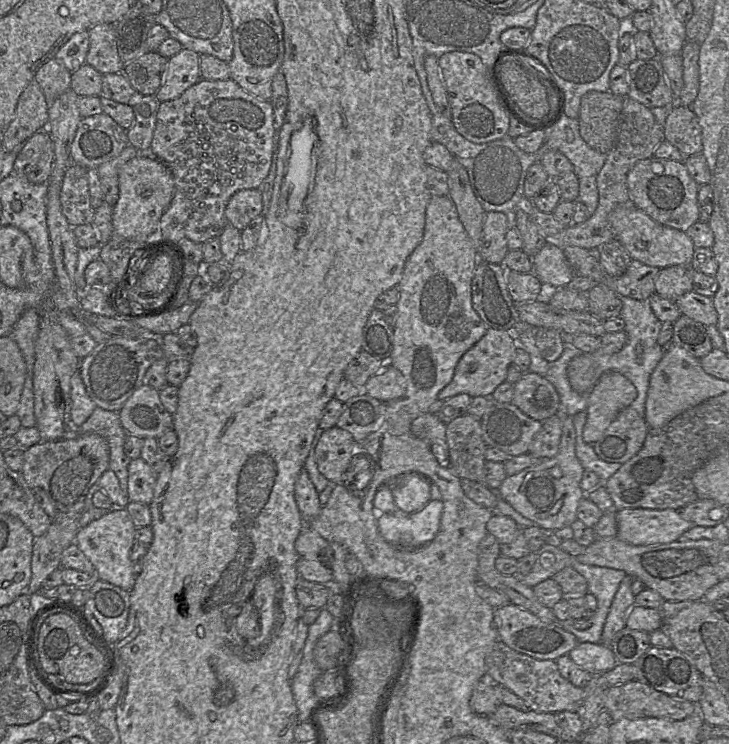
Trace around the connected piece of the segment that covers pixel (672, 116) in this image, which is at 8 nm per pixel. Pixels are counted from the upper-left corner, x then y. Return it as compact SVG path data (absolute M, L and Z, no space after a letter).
M674 105L663 126L664 139L685 157L703 151L702 129L691 106Z

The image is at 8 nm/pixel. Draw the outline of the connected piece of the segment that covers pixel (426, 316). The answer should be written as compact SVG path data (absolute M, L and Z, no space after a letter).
M449 196L431 197L426 209L423 239L408 257L397 286L399 300L393 350L388 361L405 379L404 398L415 402L422 412L436 413L438 393L452 380L458 361L488 330L472 306L471 282L479 262L479 251L460 221L452 199Z

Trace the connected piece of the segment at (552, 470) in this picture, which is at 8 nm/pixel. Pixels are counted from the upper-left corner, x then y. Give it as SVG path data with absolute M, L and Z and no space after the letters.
M561 408L557 415L562 420L562 436L558 453L515 475L507 476L496 491L497 495L518 513L533 521L535 526L548 532L570 527L577 520L579 502L586 496L580 487L584 469L575 453L576 432L573 417Z

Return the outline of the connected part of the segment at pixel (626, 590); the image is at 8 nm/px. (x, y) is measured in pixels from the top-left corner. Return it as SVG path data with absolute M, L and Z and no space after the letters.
M626 575L621 582L605 620L600 643L610 646L615 634L626 627L628 613L635 605L631 590L634 580L631 575Z

